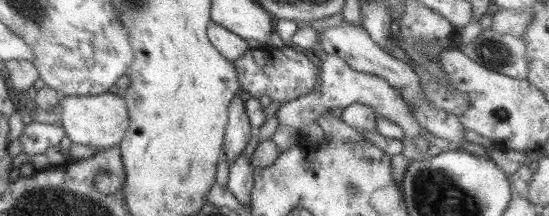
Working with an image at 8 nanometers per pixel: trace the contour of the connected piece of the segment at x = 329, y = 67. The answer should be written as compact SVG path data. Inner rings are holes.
M337 54L324 55L321 60L317 62L317 65L319 72L318 83L315 90L305 96L282 103L274 113L279 125L285 125L285 127L289 127L289 129L297 129L301 135L308 123L312 121L315 122L327 111L336 112L358 101L368 105L376 116L382 116L401 127L404 133L401 139L403 145L402 154L405 159L409 161L413 161L413 159L426 159L433 157L433 155L455 149L455 144L450 141L427 133L427 131L414 120L412 113L410 113L410 107L402 101L390 86L386 86L383 80L375 79L370 75L365 75L351 69ZM416 137L422 137L427 141L427 151L419 151L419 149L416 149Z

